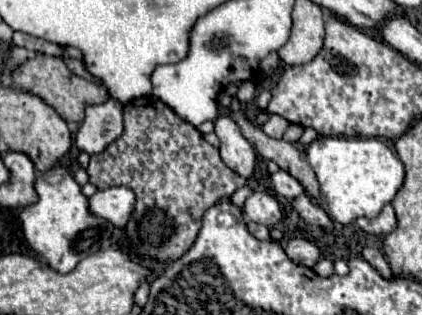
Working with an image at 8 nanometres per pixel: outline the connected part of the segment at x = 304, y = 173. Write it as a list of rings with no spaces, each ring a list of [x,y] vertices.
[[[233,100],[231,104],[231,114],[235,118],[235,122],[241,126],[243,136],[257,148],[257,152],[265,158],[265,160],[273,160],[281,170],[289,172],[293,178],[299,180],[299,184],[303,186],[303,190],[311,196],[311,198],[319,198],[319,184],[315,180],[315,174],[311,170],[311,166],[307,164],[307,160],[301,156],[299,148],[291,142],[285,140],[275,140],[269,138],[267,134],[261,132],[259,126],[251,124],[241,112],[239,112],[241,104],[239,100]]]

